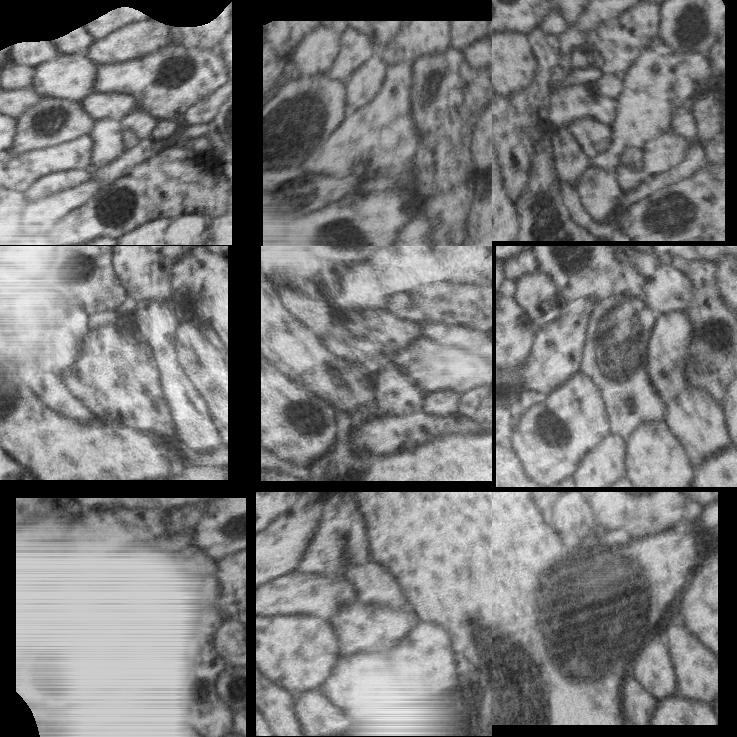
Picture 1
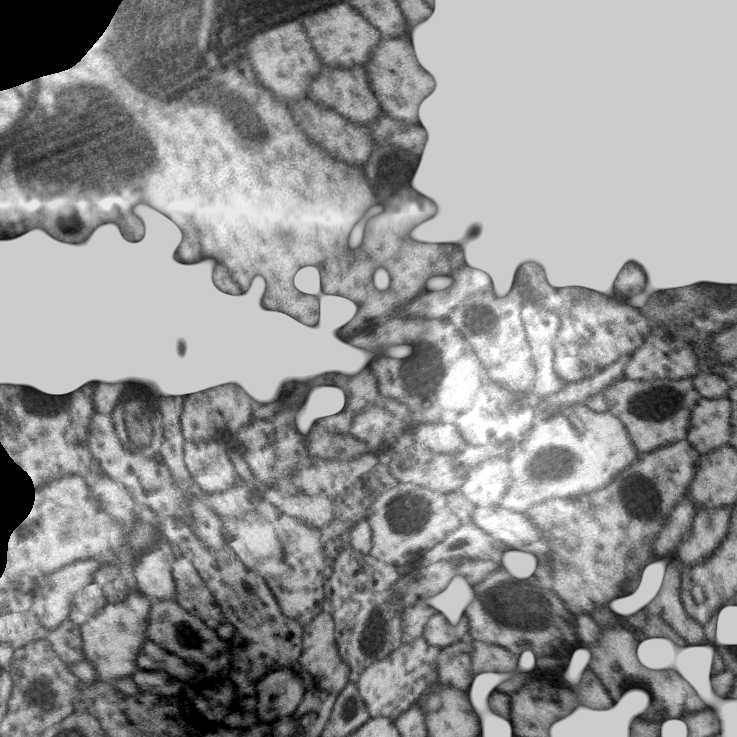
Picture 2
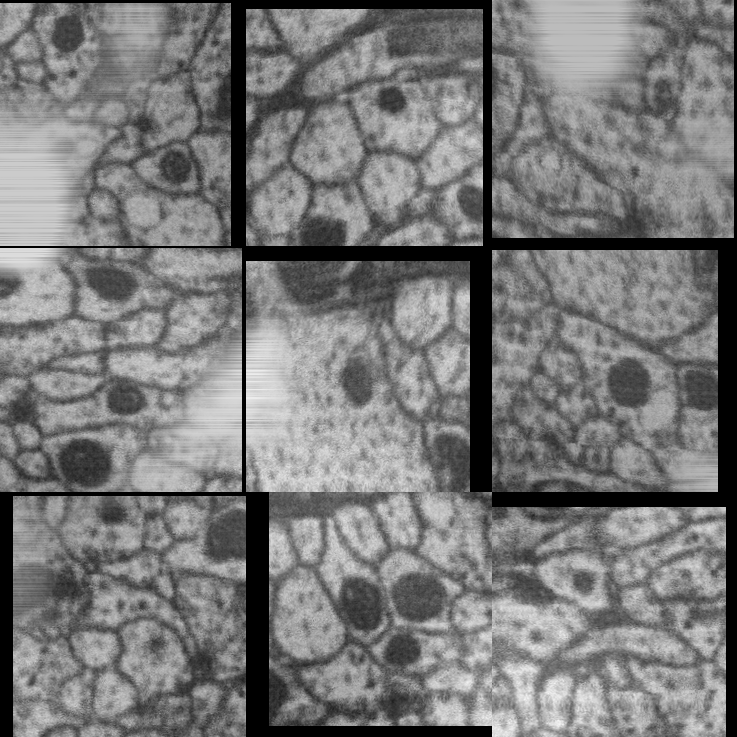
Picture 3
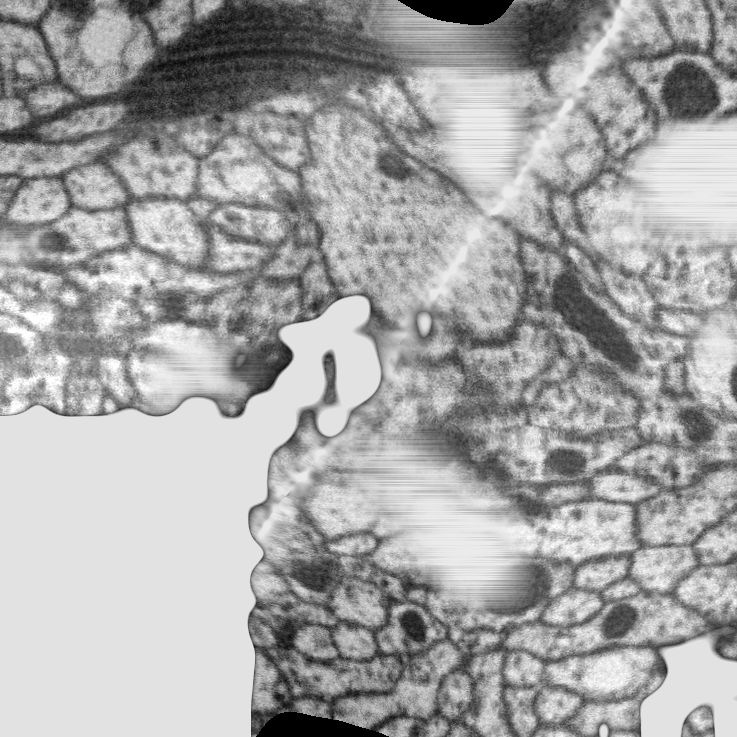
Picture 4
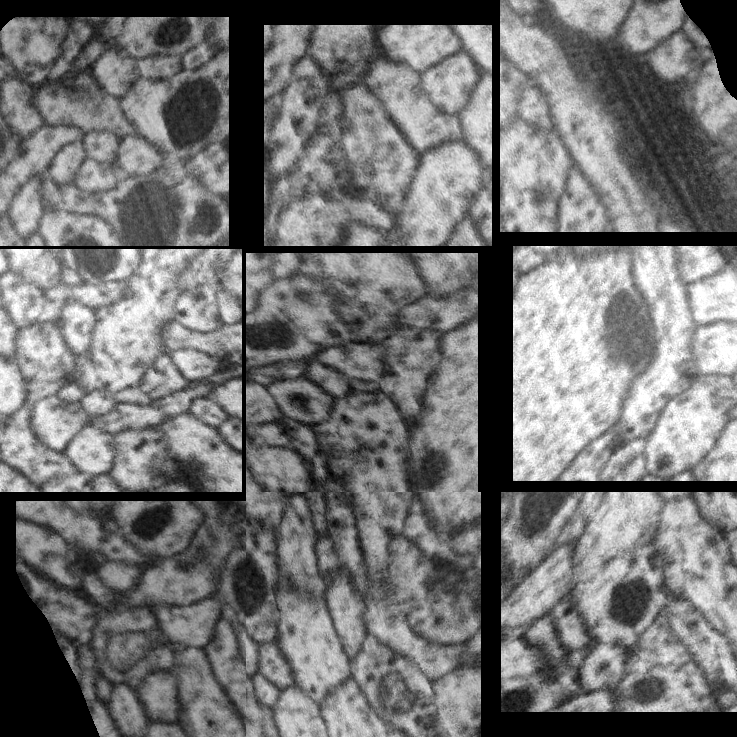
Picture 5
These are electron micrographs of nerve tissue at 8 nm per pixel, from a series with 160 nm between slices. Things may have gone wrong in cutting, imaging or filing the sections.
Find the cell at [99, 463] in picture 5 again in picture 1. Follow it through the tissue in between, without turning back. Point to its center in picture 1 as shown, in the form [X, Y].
[317, 50]

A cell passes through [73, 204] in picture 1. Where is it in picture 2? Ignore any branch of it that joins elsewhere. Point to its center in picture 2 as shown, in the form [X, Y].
[721, 476]

